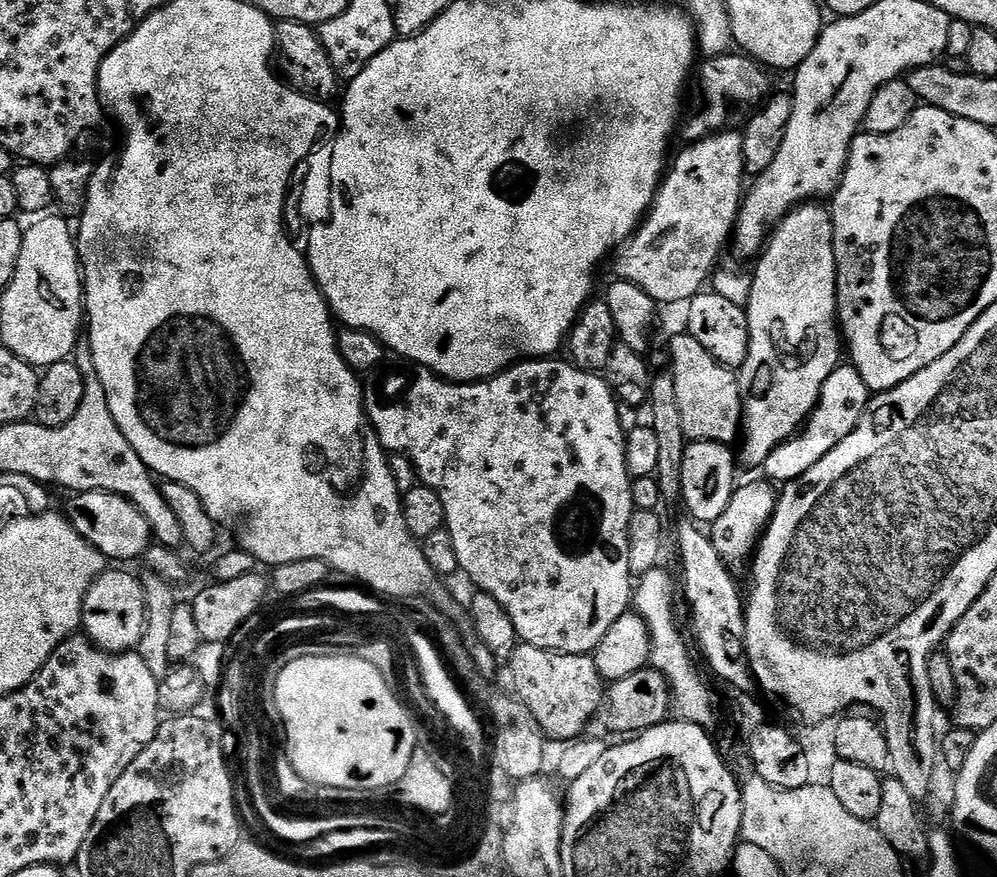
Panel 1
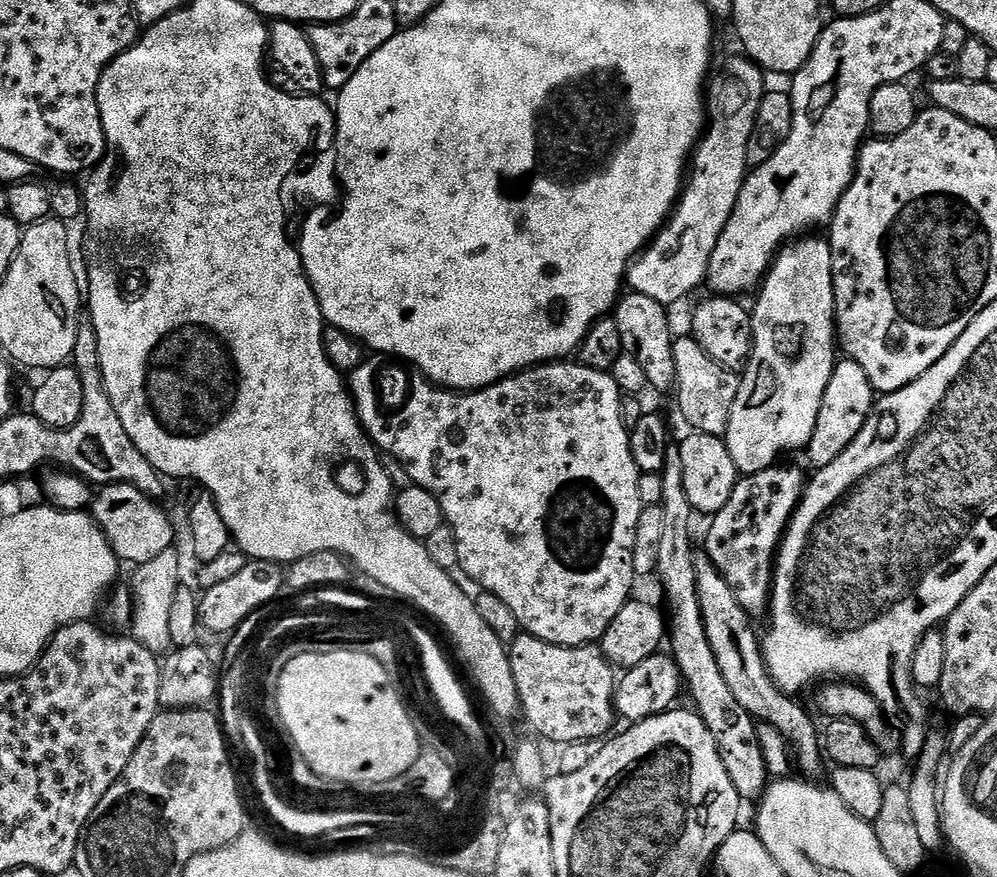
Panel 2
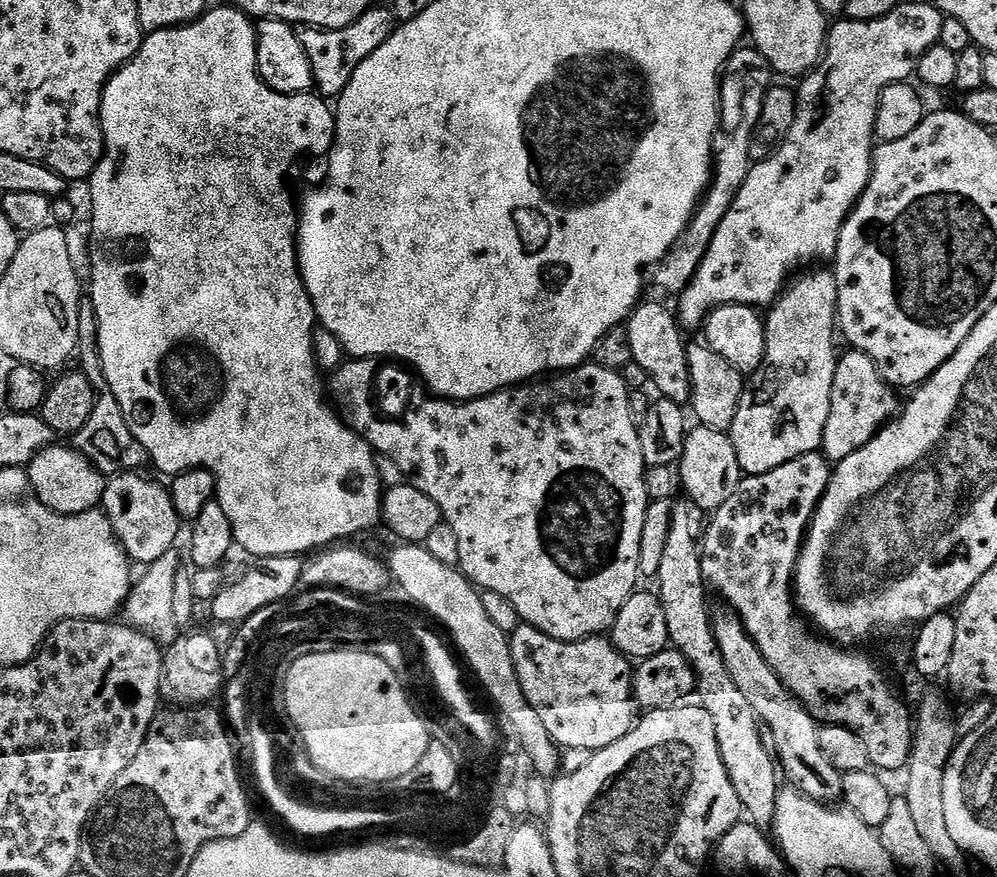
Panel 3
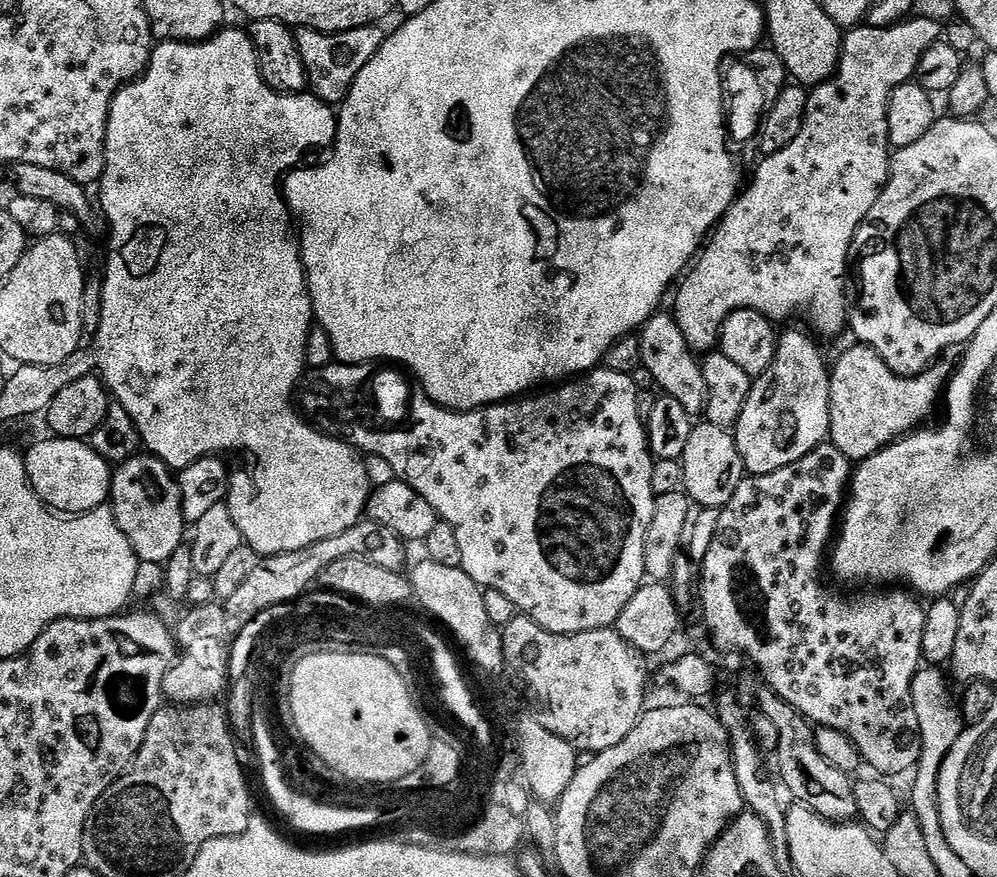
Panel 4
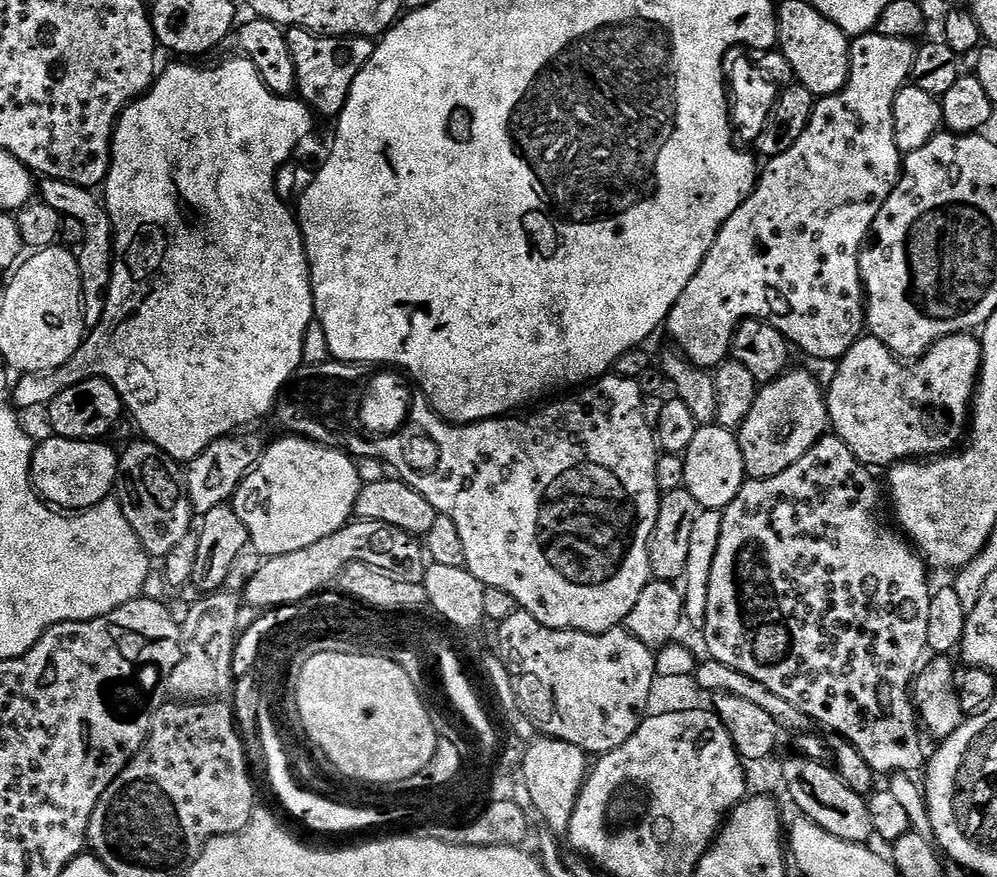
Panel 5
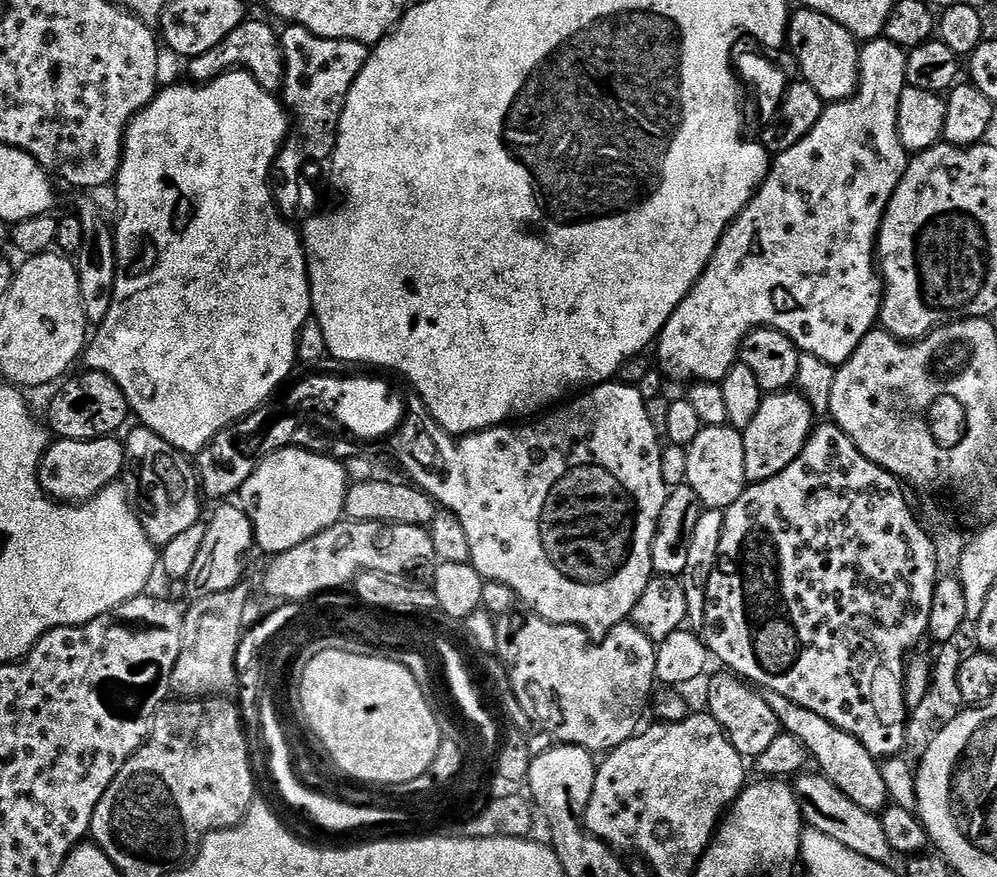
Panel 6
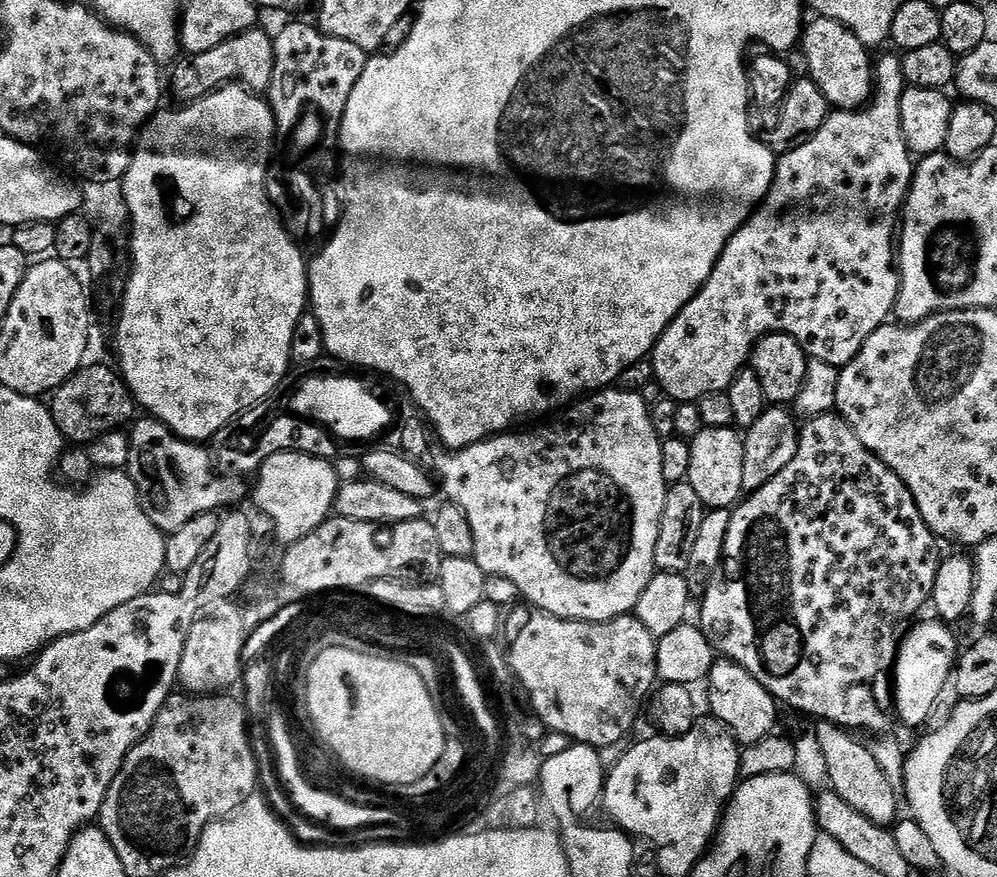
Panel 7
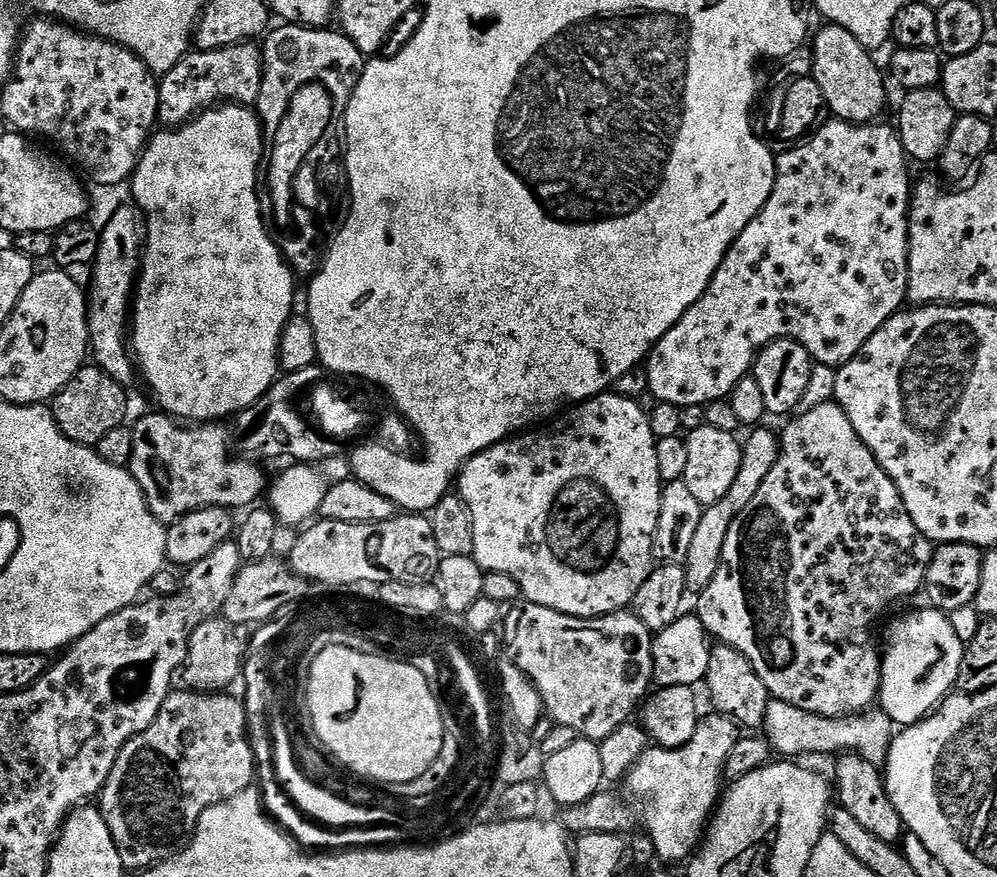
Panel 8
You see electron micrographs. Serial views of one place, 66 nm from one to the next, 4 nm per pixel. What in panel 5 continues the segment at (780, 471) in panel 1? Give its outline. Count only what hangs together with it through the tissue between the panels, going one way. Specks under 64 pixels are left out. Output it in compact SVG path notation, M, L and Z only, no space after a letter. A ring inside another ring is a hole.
M966 332L942 338L915 362L901 360L885 344L878 342L878 338L870 334L861 335L835 365L832 385L826 388L831 431L840 436L846 446L850 446L852 453L862 463L869 466L891 466L913 458L947 454L965 439L970 424L970 409L980 378L981 362L980 341L975 335Z

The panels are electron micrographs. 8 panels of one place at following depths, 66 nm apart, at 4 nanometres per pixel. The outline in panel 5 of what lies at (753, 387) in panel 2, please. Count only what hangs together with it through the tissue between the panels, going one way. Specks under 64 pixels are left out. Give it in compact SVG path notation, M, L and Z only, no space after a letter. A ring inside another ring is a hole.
M783 372L777 380L771 380L757 391L754 406L750 406L750 414L746 414L746 422L742 422L738 430L745 473L754 480L782 474L782 470L794 466L806 450L814 447L829 428L822 384L820 388L819 382L808 372Z

